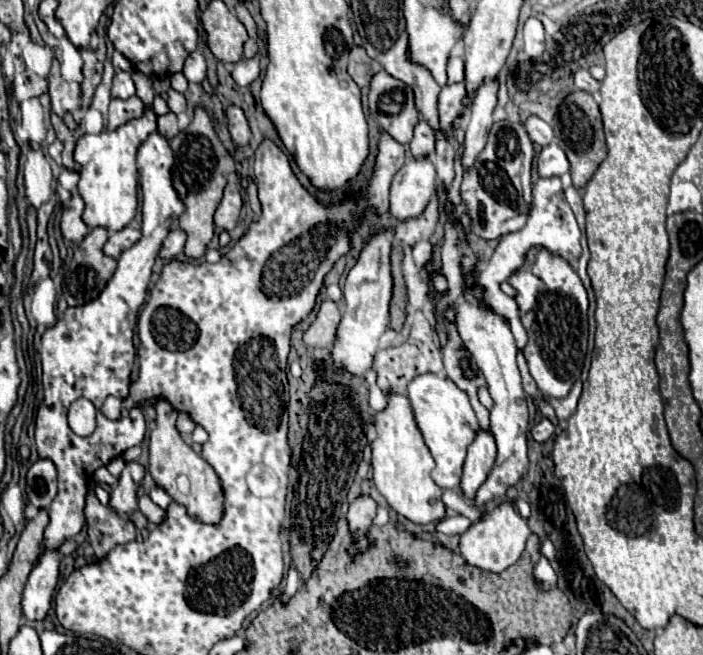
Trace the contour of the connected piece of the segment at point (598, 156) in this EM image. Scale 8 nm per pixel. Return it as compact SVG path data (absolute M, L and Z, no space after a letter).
M573 92L565 98L565 102L559 106L559 130L561 138L557 144L561 144L563 152L567 154L567 160L571 164L571 180L577 190L585 188L585 184L591 180L593 172L597 166L605 160L607 156L607 146L605 146L605 134L603 134L603 124L601 124L601 114L595 98L589 92Z

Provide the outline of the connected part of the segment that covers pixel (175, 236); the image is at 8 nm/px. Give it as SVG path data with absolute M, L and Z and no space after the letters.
M171 230L171 232L167 234L163 246L161 246L159 256L165 258L165 260L175 258L177 254L183 252L183 248L185 248L185 240L187 240L187 234L185 234L183 230Z

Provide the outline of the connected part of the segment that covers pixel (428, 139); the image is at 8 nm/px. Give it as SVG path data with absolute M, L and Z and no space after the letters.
M423 120L415 126L415 136L413 136L409 148L415 158L417 156L433 156L433 130Z

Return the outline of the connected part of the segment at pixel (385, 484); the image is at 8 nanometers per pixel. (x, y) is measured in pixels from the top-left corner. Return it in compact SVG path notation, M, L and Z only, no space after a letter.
M393 394L383 412L377 414L377 438L373 440L373 482L379 494L387 500L389 508L399 516L411 520L413 524L429 524L445 518L445 504L441 502L443 490L431 480L431 470L435 460L421 440L417 422L413 420L413 410L409 408L407 396Z

